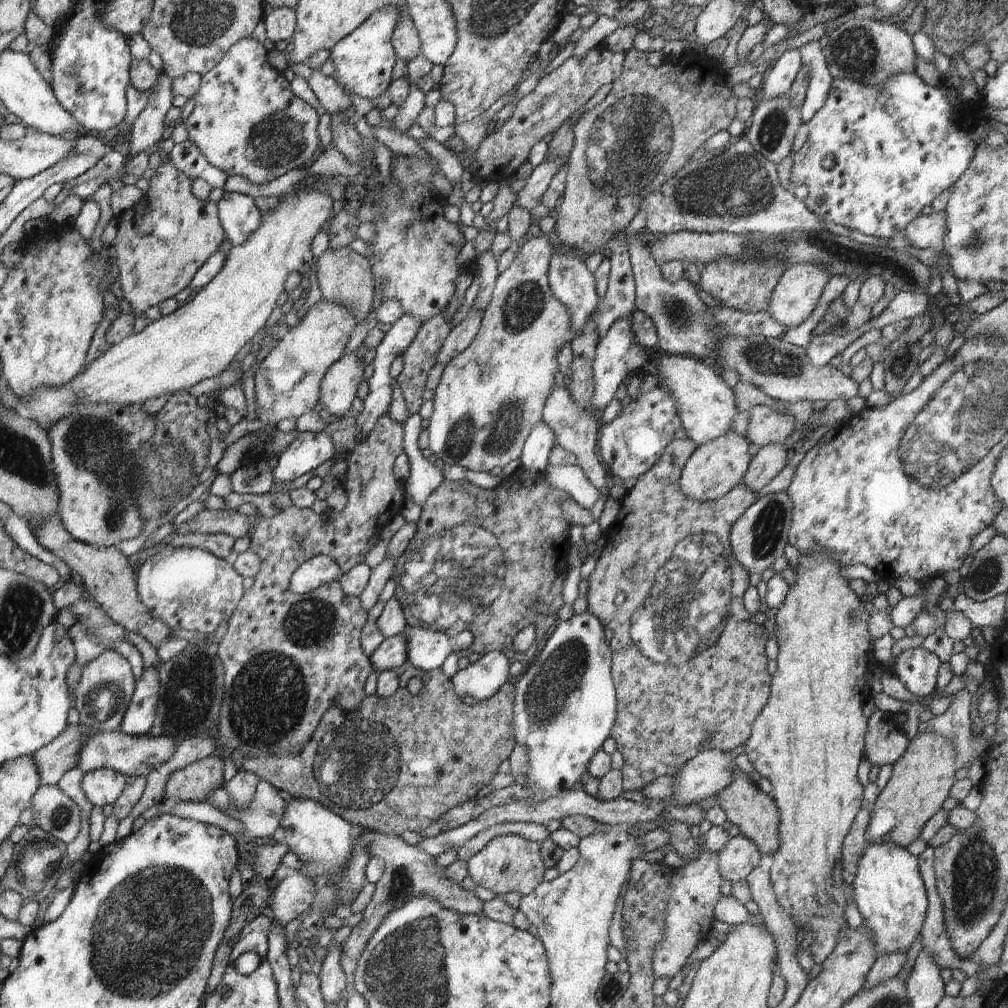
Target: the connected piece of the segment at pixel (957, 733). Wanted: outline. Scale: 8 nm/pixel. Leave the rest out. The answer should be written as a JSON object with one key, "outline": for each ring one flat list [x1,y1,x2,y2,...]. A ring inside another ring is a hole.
{"outline":[[967,689,956,692,952,695,952,702,948,705,946,712,941,715,936,715,930,719,928,723,928,729,932,730,934,734,940,734,940,736,946,736,948,740,954,742,954,750,957,751,960,764,971,762,976,755,983,756,984,750,992,744,992,737,988,740,986,738,972,738,974,734,971,731,970,720,970,704,972,702,972,694]]}

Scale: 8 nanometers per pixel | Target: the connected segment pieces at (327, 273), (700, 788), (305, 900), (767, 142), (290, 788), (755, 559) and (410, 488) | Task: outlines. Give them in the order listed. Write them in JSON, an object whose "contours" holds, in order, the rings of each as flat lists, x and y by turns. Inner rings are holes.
{"contours":[[[350,247,342,250,326,249,314,264,314,271,317,276,323,298,344,304,348,310,352,310,352,316,358,324,364,322,372,312,372,300,374,300,374,276,372,266,364,256,352,250]],[[724,750,699,752,690,762,686,762,682,772,675,774,671,796,678,800,678,806,702,802,730,786,732,772,738,769,736,758,728,756]],[[301,871,289,872,271,894,270,910,274,914,272,922,275,921,276,924,285,927,310,908,314,896,316,884,314,880,310,880,310,876,302,874]],[[788,96,762,98,744,137,764,158,778,165,794,153,792,143,801,124,800,108,794,108]],[[409,666,399,680,398,690,388,698,376,693,366,696,354,710,345,711,336,705,328,708,298,756,280,752,268,758,245,757,240,769,256,774,292,796,320,802,351,825,397,837,406,830,424,830,455,806,474,800,482,787,492,782,500,764,512,754,517,743,512,726,516,688,508,681,492,698,468,706,456,696,452,681,442,672,442,668,426,672],[410,678,420,678,424,684,417,696,408,691]],[[786,491,762,496,732,524,730,544,733,557,749,573,758,572,760,574,764,570,768,570,780,556,784,555,784,548,788,543,788,530,790,530,792,522,792,504,790,495,786,494]],[[419,413,409,414,405,424,406,453,410,463,410,476,406,481,405,500,412,500,422,506,430,498,430,494,442,484,443,474,432,465,418,446,422,418]]]}

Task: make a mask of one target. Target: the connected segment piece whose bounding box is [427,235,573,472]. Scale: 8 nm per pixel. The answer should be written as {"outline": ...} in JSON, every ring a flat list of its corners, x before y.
{"outline":[[545,236,530,237,523,245,516,248,516,257,511,266,504,272,499,273,496,279,495,287,492,293,492,298,488,308,484,311,480,328,474,337,474,340,464,349,464,352,452,357,452,360,446,364,441,374,440,384,435,388,433,397,433,413,429,418,428,424,429,448,438,460,446,464,457,464,474,472,490,472,493,468,504,468,513,460,518,460,521,457,523,446,526,438,530,436,532,428,543,420,543,410,548,396,552,394,554,388,555,374,559,370,558,366,558,350,562,350,564,344,568,344,573,338,572,322,570,322,570,314,568,308,554,296,549,285,548,270,550,260,553,253,553,241]]}

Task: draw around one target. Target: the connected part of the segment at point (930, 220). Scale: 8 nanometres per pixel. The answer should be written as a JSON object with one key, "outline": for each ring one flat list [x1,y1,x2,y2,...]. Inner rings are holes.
{"outline":[[935,211,914,218,905,228,908,244,914,248,944,252,944,234,946,234,946,212]]}

